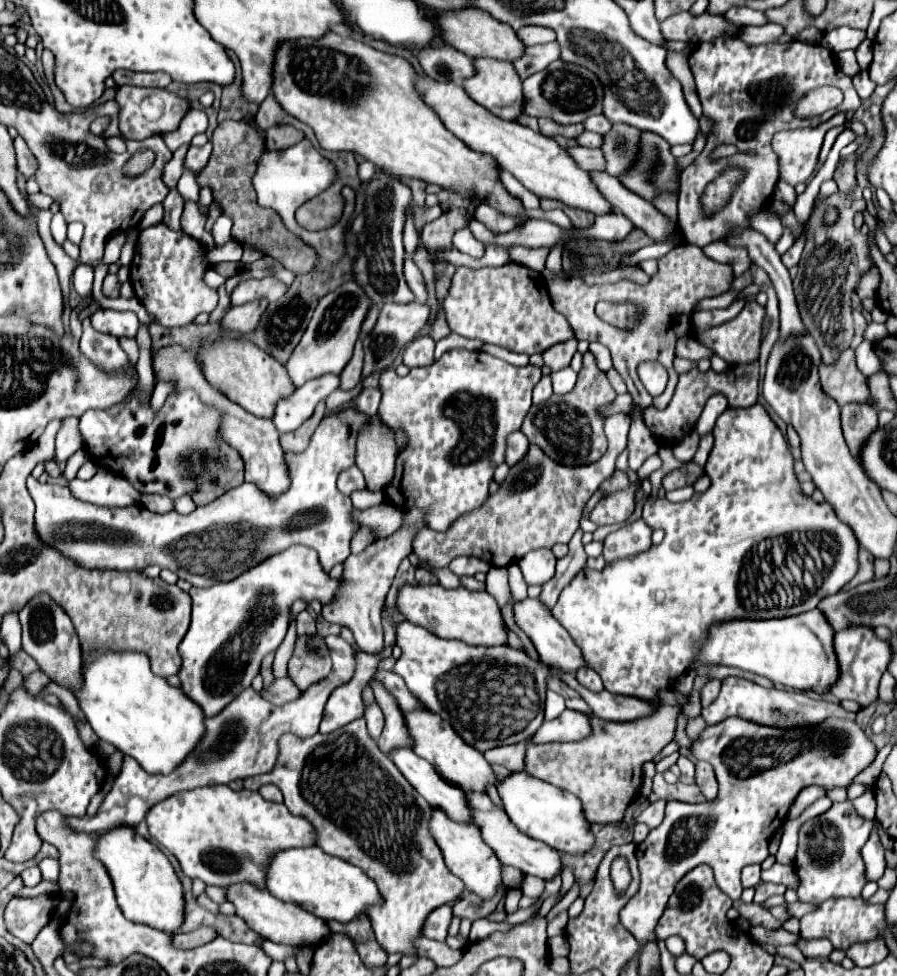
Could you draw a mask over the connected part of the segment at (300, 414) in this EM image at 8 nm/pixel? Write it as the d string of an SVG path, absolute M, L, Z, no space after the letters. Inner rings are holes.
M319 376L317 380L309 380L305 386L297 388L289 398L279 400L273 416L273 424L279 432L297 430L315 410L321 400L337 390L341 384L339 376Z

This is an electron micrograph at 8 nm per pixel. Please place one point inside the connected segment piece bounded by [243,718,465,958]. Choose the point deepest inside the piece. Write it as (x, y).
(364, 810)

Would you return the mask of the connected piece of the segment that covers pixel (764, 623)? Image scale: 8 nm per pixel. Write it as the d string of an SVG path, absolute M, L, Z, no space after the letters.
M809 610L797 616L773 620L733 620L713 624L709 638L703 644L695 668L703 664L723 664L767 676L775 684L797 690L813 690L817 694L829 692L839 676L837 654L833 654L833 628L821 610Z

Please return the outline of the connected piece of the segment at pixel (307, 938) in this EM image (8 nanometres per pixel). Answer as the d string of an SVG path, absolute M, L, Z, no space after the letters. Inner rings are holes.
M235 884L227 888L227 896L229 896L229 902L235 904L237 916L241 916L249 928L253 928L257 934L261 934L271 942L287 944L287 946L319 946L331 934L327 922L321 920L319 916L313 916L297 908L297 904L283 904L267 890L253 888L251 884Z

